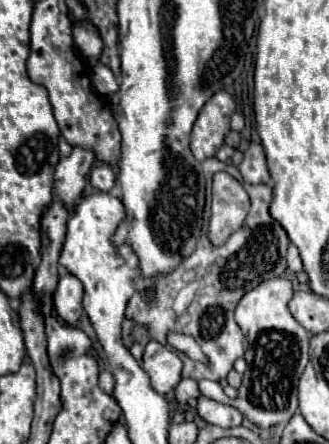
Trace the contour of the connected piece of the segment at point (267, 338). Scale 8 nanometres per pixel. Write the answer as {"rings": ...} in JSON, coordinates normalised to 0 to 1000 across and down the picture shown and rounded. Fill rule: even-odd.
{"rings":[[[836,624],[757,655],[714,696],[714,723],[751,764],[751,836],[726,890],[696,908],[787,962],[830,962],[884,944],[903,926],[903,863],[939,809],[939,750],[878,705],[891,642],[878,628]]]}

